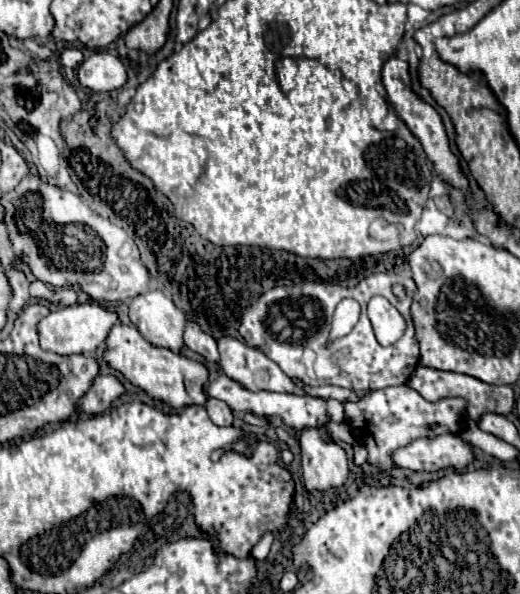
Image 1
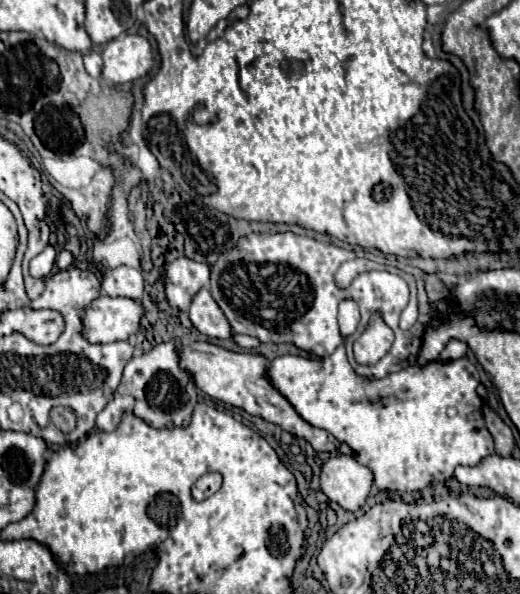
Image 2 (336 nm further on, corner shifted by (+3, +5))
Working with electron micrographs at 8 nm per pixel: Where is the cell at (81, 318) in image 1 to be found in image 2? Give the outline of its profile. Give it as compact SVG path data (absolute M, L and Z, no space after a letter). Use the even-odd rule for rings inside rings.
M102 295L86 307L84 333L90 343L124 341L140 331L144 307L126 297Z

